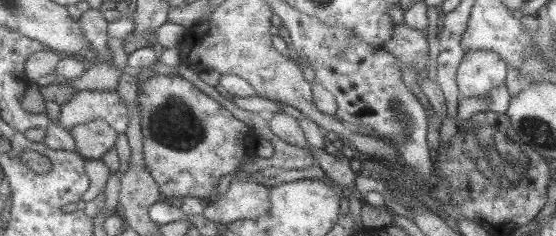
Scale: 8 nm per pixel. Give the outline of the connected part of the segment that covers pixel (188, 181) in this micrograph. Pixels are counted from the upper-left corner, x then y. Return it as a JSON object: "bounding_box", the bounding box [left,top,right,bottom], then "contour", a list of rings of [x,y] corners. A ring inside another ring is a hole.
{"bounding_box":[141,74,256,200],"contour":[[[156,74],[141,84],[147,165],[166,197],[207,200],[226,175],[244,169],[256,149],[256,135],[214,97],[182,76]]]}

